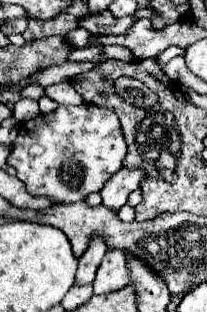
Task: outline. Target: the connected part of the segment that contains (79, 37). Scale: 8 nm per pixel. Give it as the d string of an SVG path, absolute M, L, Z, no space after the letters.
M73 29L65 39L73 47L85 47L85 45L89 45L89 33L85 29Z

